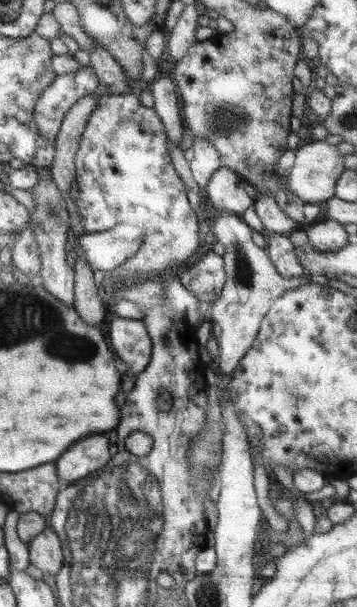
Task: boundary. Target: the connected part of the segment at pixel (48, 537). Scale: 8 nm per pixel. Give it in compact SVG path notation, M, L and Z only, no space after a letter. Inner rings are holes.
M52 526L38 533L32 541L27 543L27 546L29 547L29 563L41 569L42 572L46 571L56 577L66 565L63 543L60 543L59 535Z

